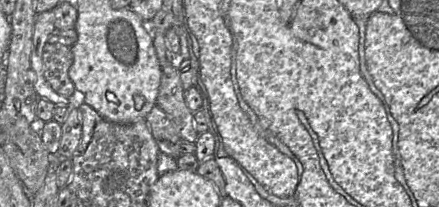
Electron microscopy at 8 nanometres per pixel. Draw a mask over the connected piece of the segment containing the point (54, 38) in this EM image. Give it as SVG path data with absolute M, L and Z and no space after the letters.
M57 32L50 35L47 42L45 43L42 54L42 62L43 75L51 88L61 96L75 99L75 86L69 78L69 68L73 63L73 54L71 47L63 44L60 41L60 37Z

